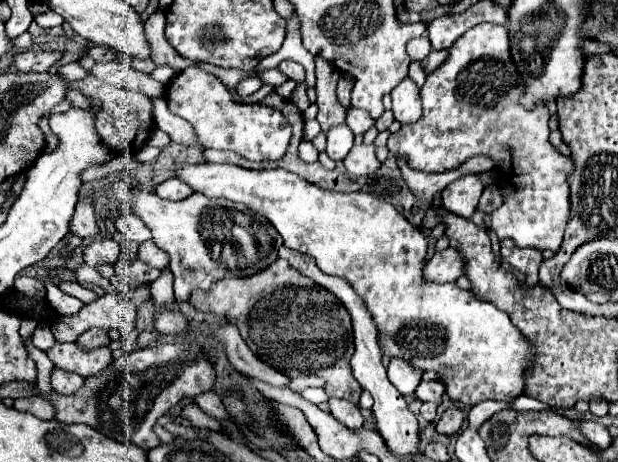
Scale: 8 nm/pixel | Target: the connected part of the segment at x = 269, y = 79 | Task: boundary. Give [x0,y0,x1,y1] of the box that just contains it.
[258,68,286,88]

